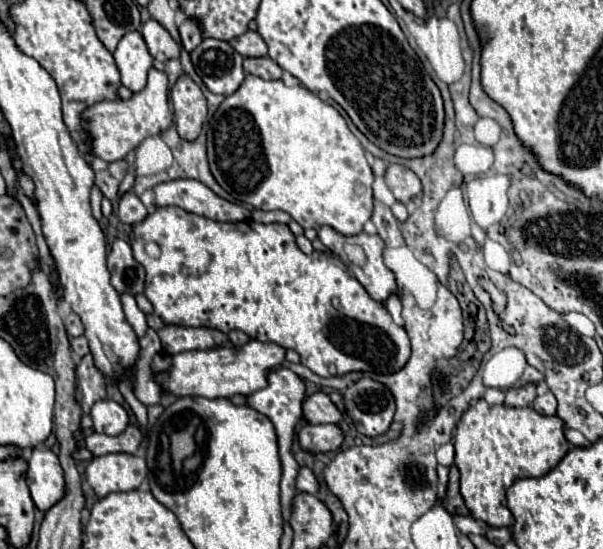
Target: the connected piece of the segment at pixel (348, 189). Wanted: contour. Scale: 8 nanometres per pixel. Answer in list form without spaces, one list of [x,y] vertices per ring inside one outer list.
[[[246,74],[242,86],[224,98],[210,120],[208,162],[216,182],[232,198],[260,210],[284,210],[302,228],[318,230],[320,226],[332,226],[344,236],[354,236],[362,232],[364,222],[372,216],[374,174],[366,162],[362,144],[350,132],[340,112],[304,86],[286,86],[282,80],[262,80]]]

